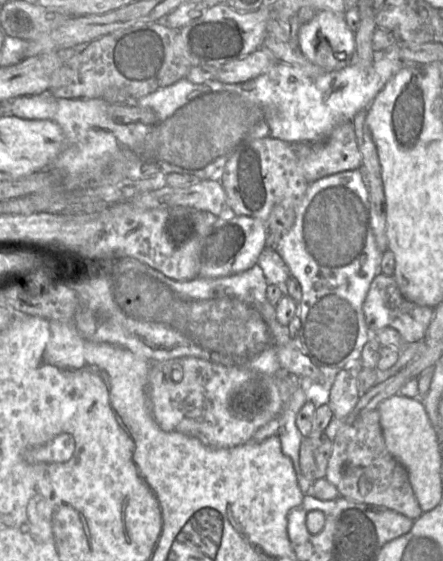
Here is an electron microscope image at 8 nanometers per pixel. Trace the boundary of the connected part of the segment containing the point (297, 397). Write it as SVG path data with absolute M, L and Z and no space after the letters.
M299 385L289 396L280 416L262 426L253 436L253 441L262 442L266 438L277 435L281 442L283 453L288 456L294 466L297 480L304 495L311 492L311 483L302 473L299 461L300 446L303 439L296 425L296 416L307 397Z

